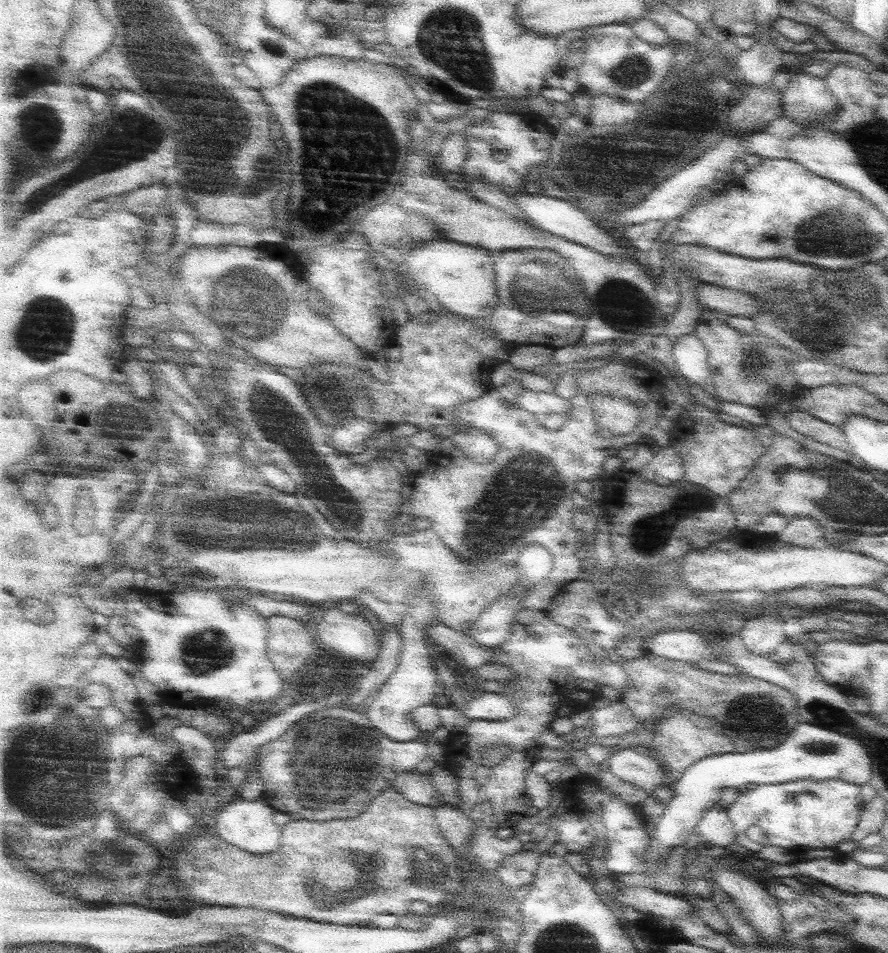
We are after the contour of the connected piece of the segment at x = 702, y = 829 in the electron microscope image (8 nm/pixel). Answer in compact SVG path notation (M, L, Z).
M718 803L704 813L695 830L704 837L708 845L720 846L728 852L736 848L733 822L729 812Z

